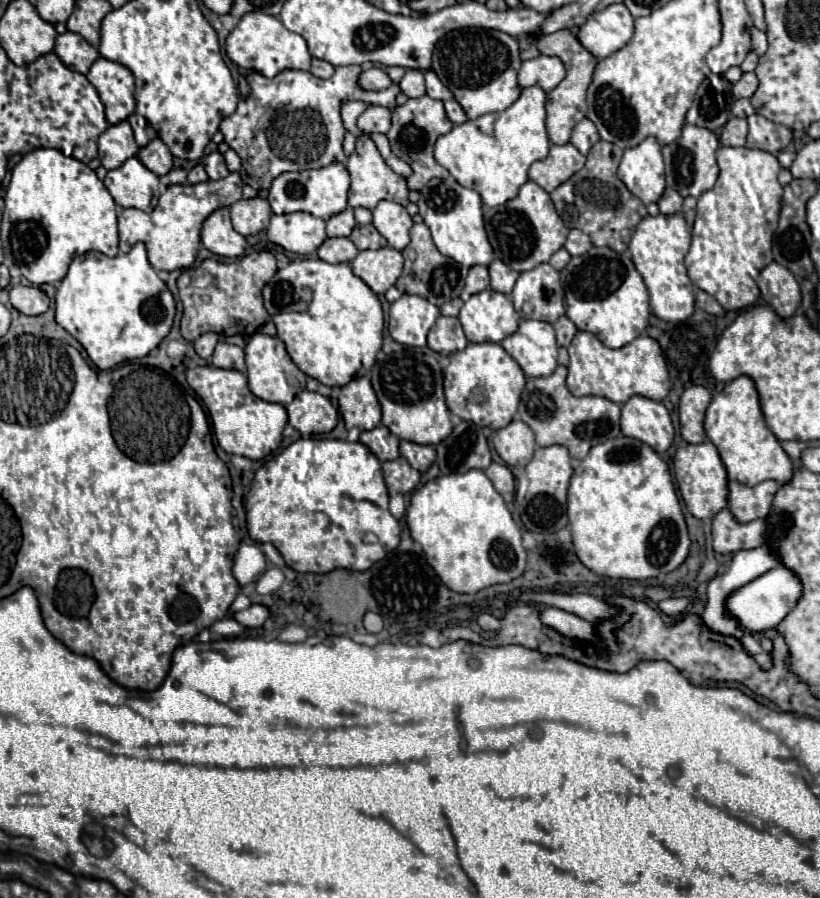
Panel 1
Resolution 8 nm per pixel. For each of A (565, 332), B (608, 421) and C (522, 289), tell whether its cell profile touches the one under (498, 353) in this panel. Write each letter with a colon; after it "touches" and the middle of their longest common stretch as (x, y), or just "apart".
A: apart
B: touches (520, 397)
C: apart

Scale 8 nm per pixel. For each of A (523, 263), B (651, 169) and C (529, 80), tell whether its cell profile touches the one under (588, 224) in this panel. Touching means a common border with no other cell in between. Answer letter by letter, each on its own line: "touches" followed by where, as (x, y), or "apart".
A: touches (558, 212)
B: touches (625, 184)
C: apart

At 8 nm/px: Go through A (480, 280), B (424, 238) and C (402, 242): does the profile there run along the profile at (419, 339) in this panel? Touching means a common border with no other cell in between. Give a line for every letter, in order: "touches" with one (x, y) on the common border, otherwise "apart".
A: apart
B: touches (423, 298)
C: apart

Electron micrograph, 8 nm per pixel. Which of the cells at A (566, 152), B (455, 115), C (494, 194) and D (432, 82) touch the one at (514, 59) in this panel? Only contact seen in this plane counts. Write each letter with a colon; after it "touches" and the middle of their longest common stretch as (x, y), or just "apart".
A: apart
B: touches (461, 107)
C: touches (498, 111)
D: touches (442, 82)

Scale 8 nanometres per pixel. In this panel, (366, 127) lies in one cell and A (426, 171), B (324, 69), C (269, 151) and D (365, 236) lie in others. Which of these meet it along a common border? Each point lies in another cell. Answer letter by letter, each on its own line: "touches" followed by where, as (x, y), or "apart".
A: touches (390, 122)
B: apart
C: touches (382, 107)
D: apart

